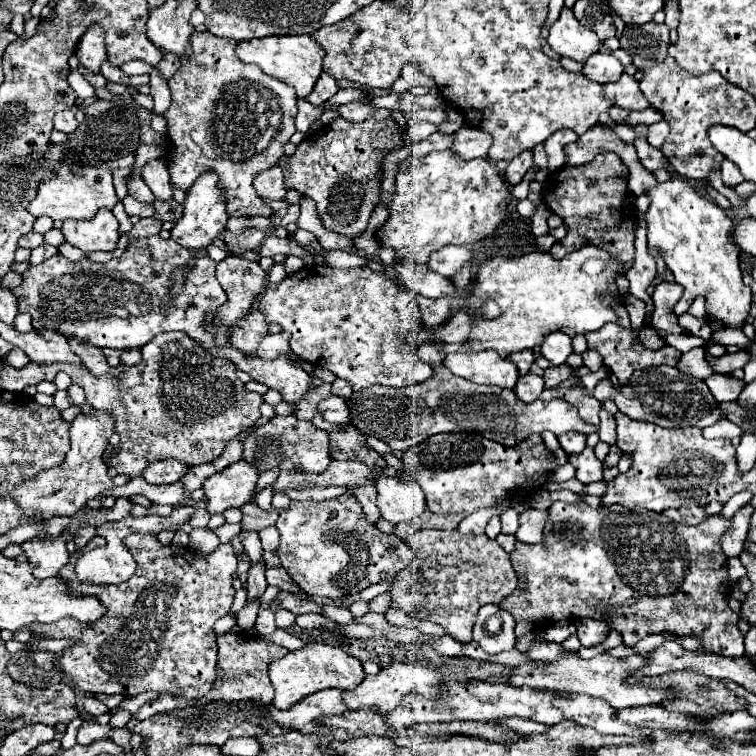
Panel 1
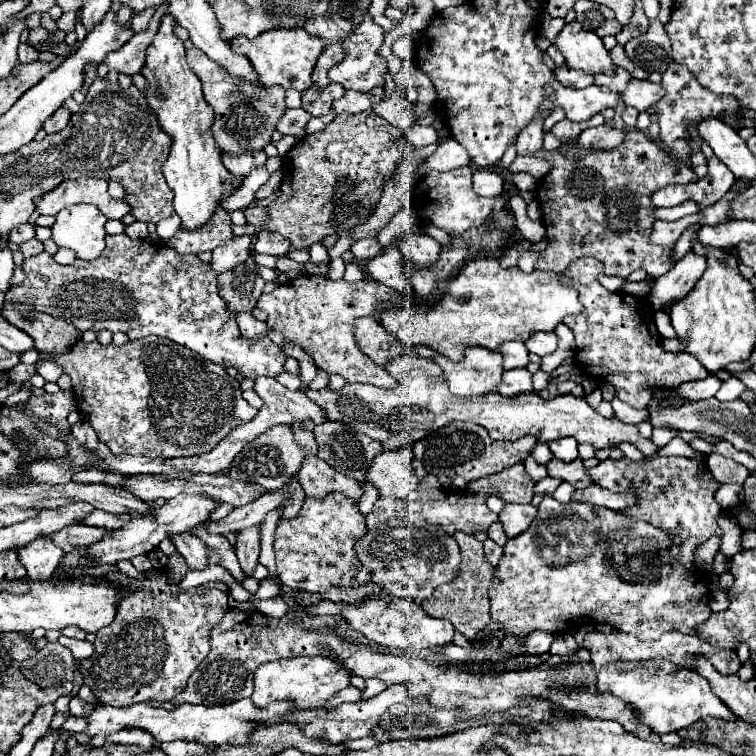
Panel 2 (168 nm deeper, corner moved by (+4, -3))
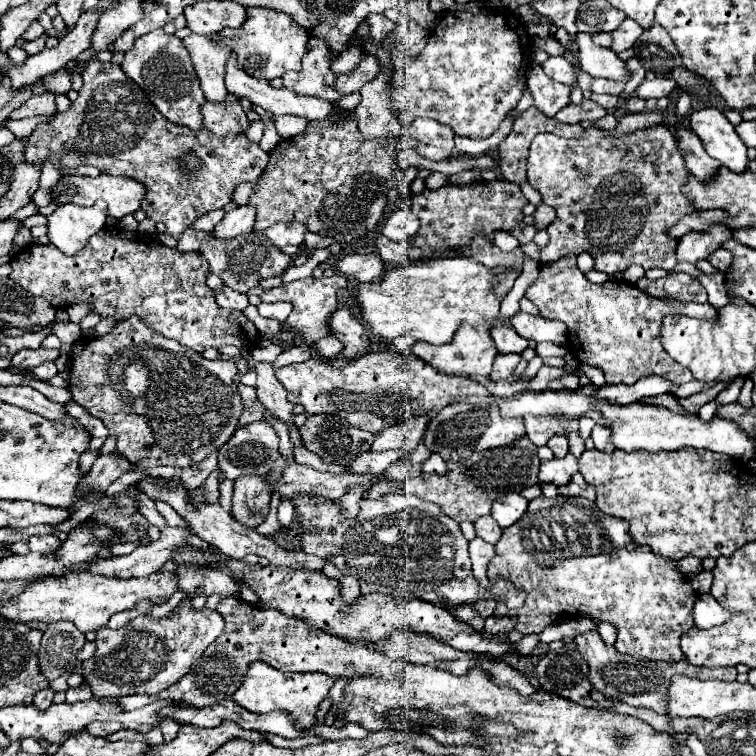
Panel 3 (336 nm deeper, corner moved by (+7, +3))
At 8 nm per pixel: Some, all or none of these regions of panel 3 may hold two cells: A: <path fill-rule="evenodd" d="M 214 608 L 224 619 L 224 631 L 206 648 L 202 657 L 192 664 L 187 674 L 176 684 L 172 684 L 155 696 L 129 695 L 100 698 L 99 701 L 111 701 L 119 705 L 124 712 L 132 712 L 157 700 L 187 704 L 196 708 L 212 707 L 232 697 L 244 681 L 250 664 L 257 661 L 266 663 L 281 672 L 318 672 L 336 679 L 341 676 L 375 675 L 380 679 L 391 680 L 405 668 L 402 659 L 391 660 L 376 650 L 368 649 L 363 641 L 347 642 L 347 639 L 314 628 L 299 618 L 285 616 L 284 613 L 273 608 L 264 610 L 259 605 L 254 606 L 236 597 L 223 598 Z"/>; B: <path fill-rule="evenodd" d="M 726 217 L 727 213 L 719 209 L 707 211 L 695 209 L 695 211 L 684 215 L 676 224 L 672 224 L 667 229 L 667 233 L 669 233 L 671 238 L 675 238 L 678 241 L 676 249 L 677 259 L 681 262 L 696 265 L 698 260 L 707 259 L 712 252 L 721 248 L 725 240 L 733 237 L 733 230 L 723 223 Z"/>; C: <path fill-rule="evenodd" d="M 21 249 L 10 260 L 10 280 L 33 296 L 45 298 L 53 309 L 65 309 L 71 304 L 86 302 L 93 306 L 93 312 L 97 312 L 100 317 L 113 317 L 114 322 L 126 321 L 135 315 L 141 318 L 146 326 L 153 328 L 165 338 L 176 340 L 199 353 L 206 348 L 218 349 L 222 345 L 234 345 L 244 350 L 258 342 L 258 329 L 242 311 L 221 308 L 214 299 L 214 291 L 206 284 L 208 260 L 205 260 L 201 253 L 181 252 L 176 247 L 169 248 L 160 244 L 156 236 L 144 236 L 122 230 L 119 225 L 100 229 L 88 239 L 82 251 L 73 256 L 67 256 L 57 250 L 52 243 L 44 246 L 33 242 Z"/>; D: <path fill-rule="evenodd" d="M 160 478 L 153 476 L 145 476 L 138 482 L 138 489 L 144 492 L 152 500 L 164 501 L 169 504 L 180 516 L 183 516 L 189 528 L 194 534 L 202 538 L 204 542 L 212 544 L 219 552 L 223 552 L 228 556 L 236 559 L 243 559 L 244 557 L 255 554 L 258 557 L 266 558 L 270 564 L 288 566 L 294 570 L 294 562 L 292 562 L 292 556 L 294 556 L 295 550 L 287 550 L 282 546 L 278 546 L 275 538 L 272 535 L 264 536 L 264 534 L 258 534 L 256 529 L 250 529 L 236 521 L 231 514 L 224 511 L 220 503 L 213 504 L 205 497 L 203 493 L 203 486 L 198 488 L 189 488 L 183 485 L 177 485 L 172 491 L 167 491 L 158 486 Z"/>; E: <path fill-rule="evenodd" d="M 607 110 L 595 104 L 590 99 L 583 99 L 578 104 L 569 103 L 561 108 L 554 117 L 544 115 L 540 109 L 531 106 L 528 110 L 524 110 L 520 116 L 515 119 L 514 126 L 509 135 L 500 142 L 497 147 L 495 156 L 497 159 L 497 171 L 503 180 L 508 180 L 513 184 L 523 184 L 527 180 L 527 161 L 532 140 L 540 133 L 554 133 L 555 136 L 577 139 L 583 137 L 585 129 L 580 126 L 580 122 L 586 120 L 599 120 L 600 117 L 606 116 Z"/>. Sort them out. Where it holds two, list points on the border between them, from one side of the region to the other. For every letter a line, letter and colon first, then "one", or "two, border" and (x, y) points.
A: one
B: two, border (723, 224), (710, 223), (702, 230), (692, 229), (678, 241)
C: one
D: two, border (185, 487), (185, 496), (194, 508), (198, 508), (203, 503), (210, 502)
E: two, border (552, 117), (564, 123), (579, 123)

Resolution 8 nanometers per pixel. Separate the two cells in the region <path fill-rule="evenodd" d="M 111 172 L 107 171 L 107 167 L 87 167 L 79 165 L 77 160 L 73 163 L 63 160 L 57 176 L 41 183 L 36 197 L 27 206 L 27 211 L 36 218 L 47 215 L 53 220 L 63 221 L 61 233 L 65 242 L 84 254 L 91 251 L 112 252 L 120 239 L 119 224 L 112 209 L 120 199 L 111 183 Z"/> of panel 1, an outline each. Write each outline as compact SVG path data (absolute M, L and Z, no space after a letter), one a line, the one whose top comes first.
M63 160L62 167L54 179L41 183L36 197L27 206L27 211L36 218L47 215L53 220L78 219L89 220L95 216L98 209L114 209L120 199L116 195L113 183L111 183L111 172L107 167L87 167L79 165L77 160L67 163Z
M101 208L89 220L64 219L61 233L65 242L84 254L91 251L112 252L120 239L118 228L112 210Z

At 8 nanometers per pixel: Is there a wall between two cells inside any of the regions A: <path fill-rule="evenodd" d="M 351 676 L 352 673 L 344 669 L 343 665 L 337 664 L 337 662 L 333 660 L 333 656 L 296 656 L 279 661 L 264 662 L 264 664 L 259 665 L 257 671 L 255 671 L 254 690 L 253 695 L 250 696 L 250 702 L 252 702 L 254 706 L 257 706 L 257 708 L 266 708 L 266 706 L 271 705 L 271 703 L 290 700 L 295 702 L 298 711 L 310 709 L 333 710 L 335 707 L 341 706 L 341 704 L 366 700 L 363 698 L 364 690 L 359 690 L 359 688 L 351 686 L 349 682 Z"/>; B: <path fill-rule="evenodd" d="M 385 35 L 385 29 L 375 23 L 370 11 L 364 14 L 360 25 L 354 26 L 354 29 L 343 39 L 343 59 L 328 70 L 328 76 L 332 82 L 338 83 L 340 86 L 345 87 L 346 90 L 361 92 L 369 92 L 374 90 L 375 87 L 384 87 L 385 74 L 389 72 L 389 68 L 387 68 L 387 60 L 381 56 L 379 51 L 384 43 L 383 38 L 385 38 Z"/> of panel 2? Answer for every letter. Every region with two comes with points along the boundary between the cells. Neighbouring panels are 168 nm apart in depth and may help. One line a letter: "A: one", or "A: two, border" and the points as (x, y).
A: two, border (350, 686), (337, 691), (322, 708)
B: one

